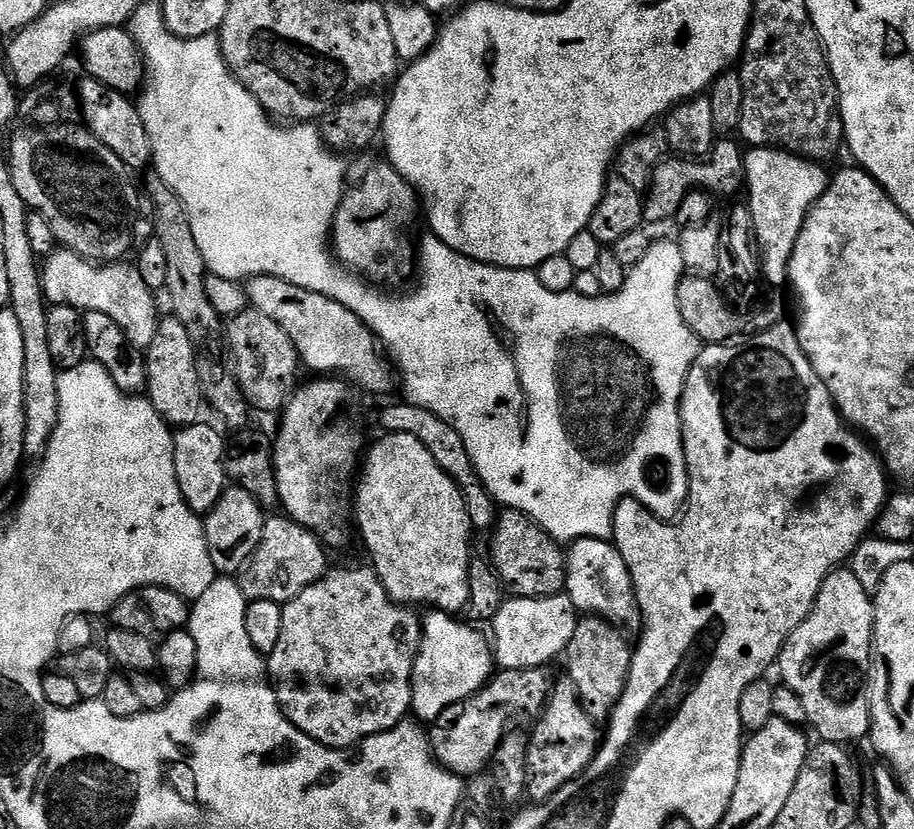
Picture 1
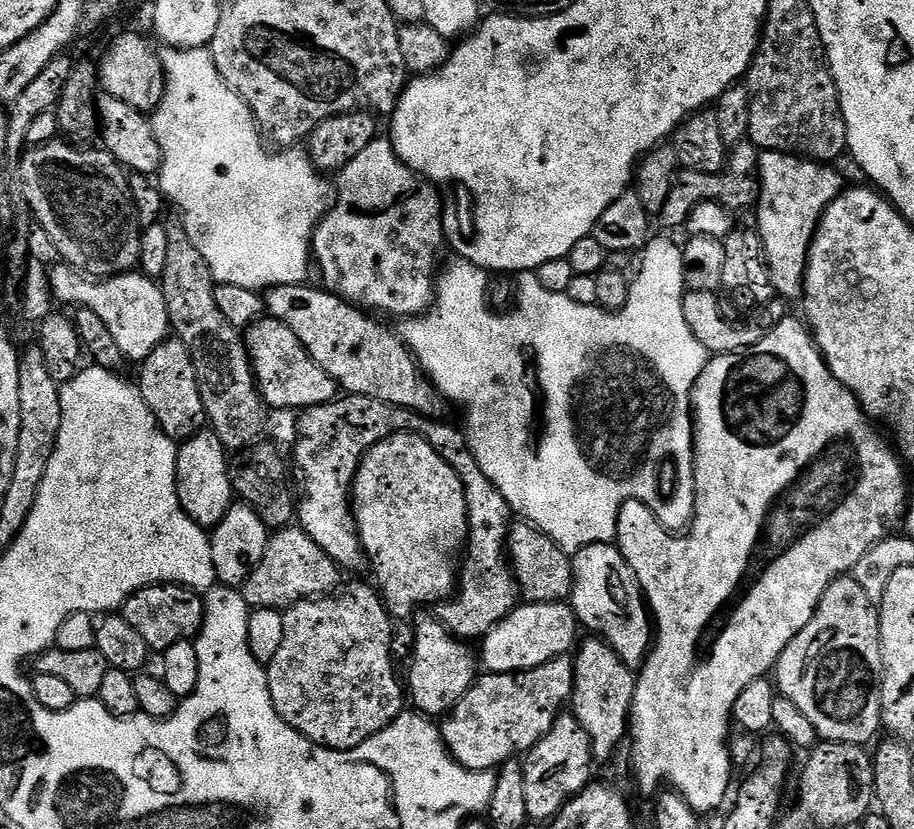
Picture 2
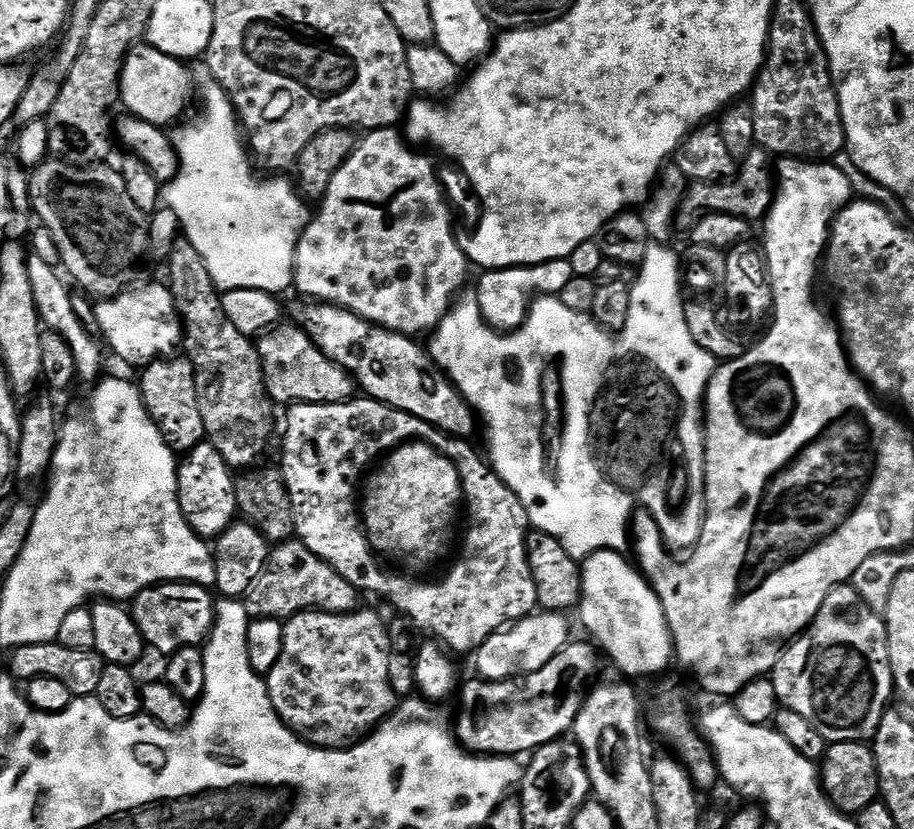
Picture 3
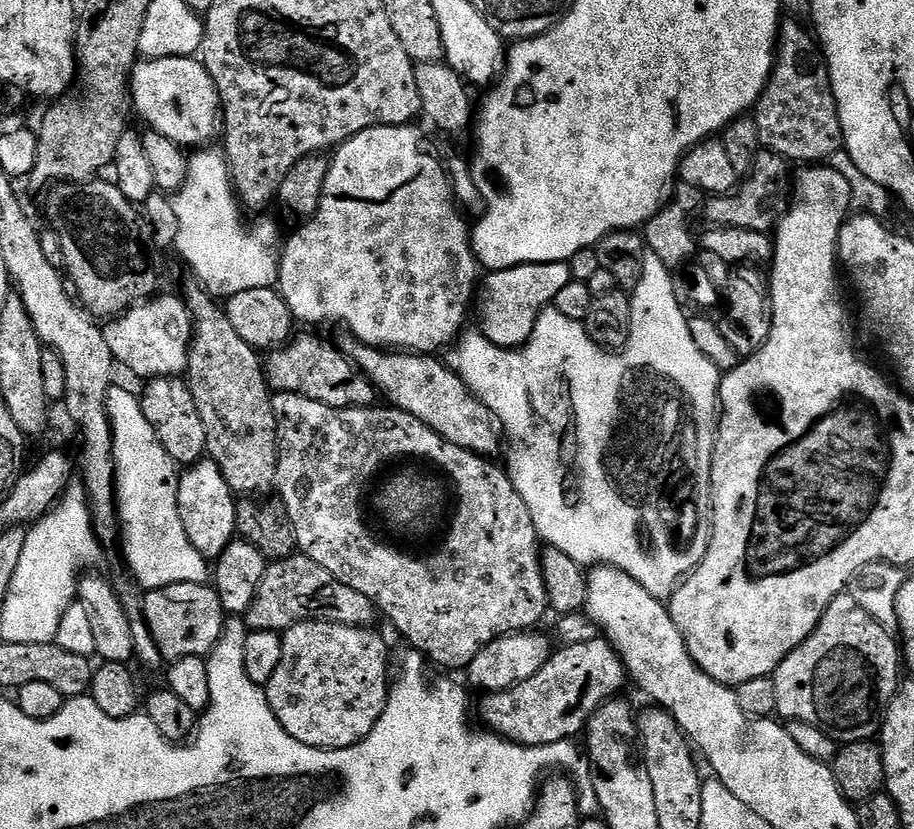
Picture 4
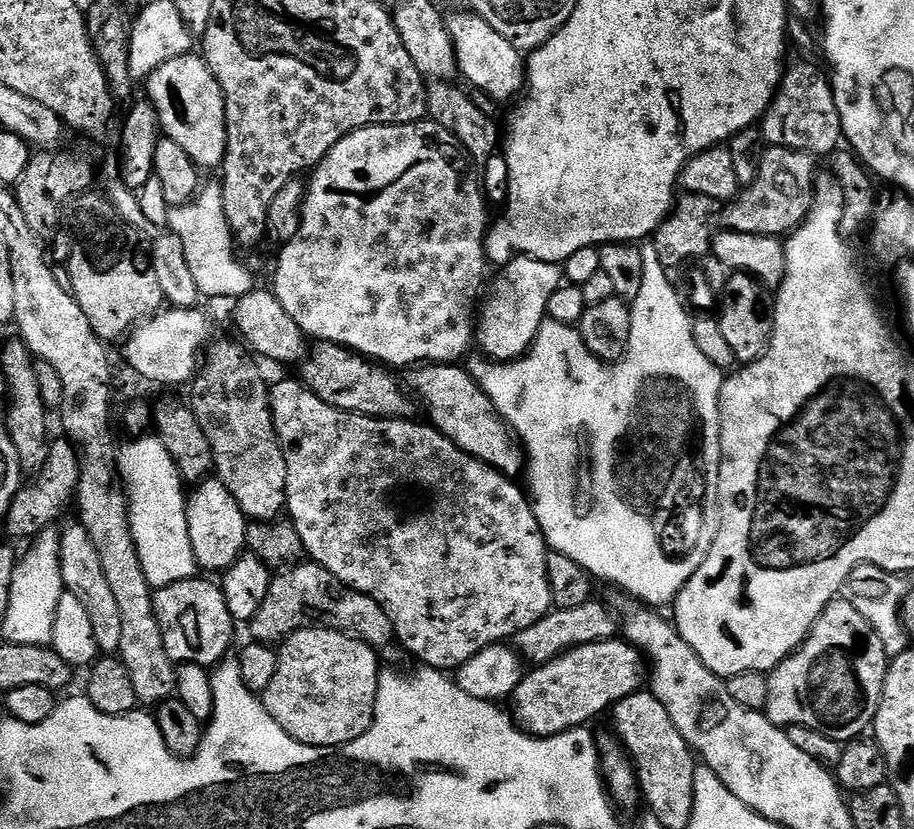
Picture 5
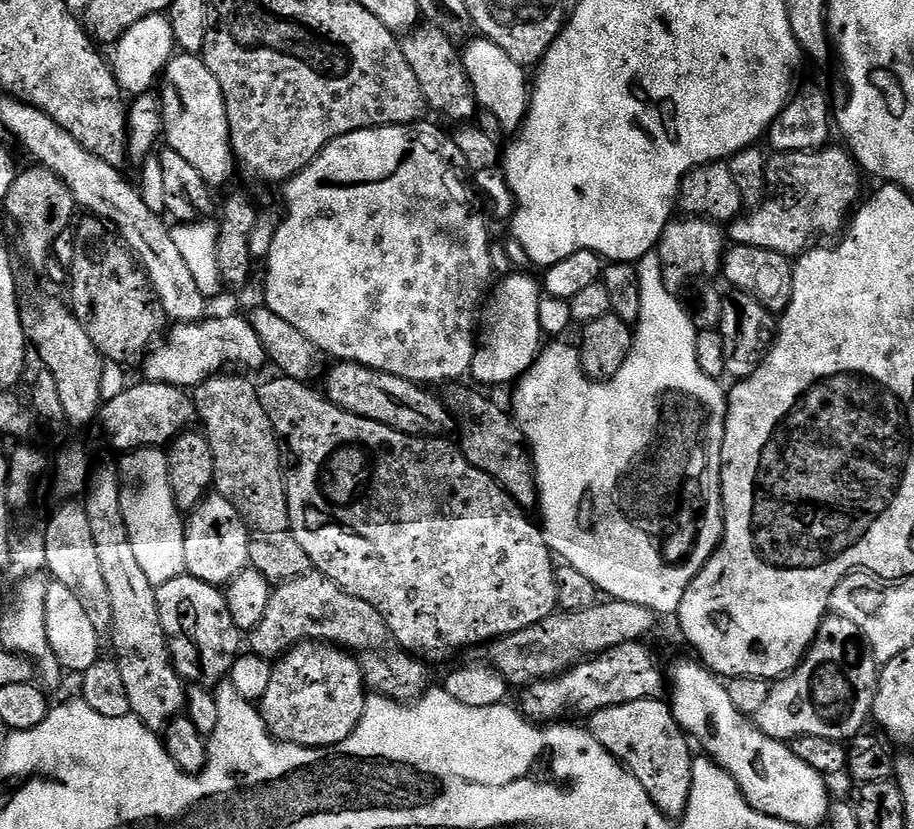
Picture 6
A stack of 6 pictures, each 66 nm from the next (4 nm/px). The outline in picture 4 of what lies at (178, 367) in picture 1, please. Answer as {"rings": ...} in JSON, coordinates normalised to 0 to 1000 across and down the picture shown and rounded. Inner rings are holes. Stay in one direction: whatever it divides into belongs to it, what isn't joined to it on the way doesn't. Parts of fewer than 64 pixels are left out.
{"rings":[[[173,454],[161,460],[158,478],[152,479],[153,501],[164,509],[173,533],[186,548],[186,552],[194,562],[214,560],[224,554],[225,519],[221,514],[221,504],[217,504],[217,495],[212,490],[212,480],[208,475],[205,462],[191,454]]]}

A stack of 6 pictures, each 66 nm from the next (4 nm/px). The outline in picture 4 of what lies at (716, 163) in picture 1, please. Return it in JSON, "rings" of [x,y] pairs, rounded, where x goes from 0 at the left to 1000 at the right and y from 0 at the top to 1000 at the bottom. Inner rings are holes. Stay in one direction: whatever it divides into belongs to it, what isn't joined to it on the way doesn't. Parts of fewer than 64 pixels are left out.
{"rings":[[[833,181],[825,191],[823,204],[800,232],[793,232],[791,236],[775,236],[769,242],[768,261],[776,265],[776,271],[786,275],[844,281],[864,250],[864,233],[869,227],[869,217],[864,207],[862,212],[862,203],[863,194],[858,189],[849,183]]]}

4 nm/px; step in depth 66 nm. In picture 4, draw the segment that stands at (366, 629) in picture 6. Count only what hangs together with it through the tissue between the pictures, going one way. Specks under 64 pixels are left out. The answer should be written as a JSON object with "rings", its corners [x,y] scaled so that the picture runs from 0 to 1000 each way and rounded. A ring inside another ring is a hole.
{"rings":[[[321,668],[314,671],[312,676],[299,676],[294,679],[291,692],[287,692],[282,717],[278,717],[278,726],[265,747],[275,761],[295,760],[309,765],[315,758],[321,758],[322,754],[336,748],[351,748],[374,755],[400,758],[410,754],[411,743],[414,748],[414,735],[405,726],[405,721],[400,721],[400,717],[392,717],[392,712],[383,712],[379,702],[370,702],[370,697],[361,692],[361,688],[352,688],[352,683],[348,683],[348,678],[344,678],[337,671]]]}

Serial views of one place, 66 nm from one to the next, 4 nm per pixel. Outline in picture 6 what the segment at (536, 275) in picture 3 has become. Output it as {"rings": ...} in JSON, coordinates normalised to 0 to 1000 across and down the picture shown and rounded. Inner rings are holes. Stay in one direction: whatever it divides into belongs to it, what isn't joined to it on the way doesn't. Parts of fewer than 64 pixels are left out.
{"rings":[[[560,331],[539,346],[525,381],[515,455],[527,463],[559,464],[582,444],[595,413],[589,369],[595,352],[589,335],[578,331]]]}

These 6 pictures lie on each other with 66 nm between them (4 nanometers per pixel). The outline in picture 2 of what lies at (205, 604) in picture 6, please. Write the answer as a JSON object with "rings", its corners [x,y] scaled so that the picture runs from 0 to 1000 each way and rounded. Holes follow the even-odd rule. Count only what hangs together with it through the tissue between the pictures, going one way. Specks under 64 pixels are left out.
{"rings":[[[165,704],[141,721],[133,742],[151,765],[155,765],[167,788],[178,789],[186,779],[218,767],[223,756],[223,719],[197,704]]]}

